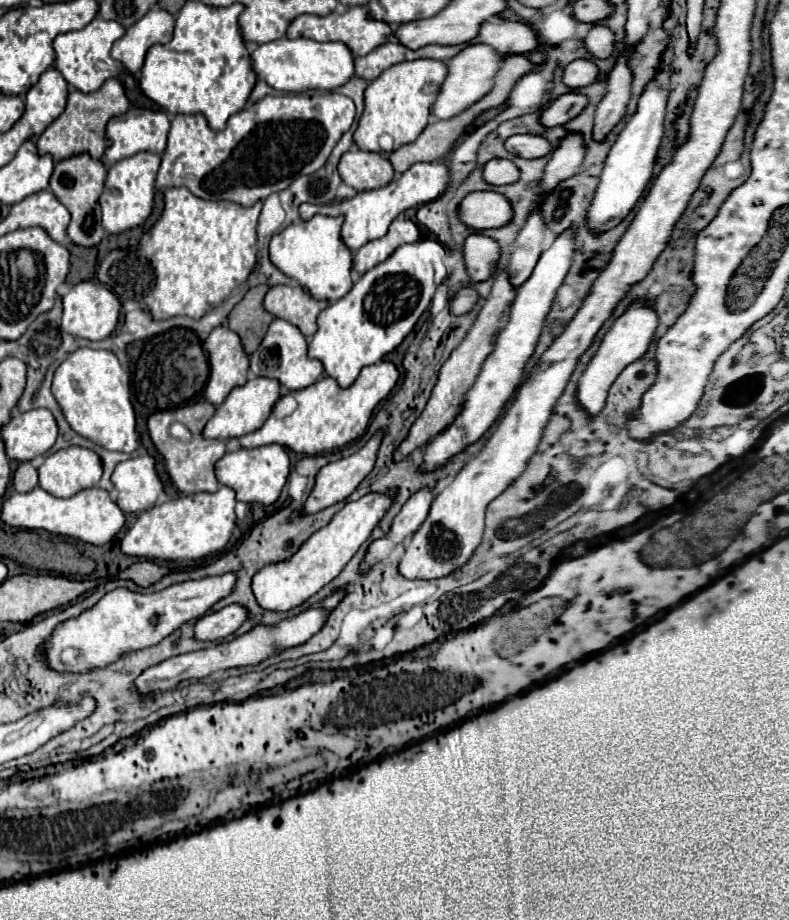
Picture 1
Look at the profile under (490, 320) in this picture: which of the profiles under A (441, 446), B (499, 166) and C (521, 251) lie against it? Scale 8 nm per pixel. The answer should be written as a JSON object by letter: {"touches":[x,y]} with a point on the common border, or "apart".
{"A":{"touches":[477,375]},"B":"apart","C":{"touches":[509,280]}}

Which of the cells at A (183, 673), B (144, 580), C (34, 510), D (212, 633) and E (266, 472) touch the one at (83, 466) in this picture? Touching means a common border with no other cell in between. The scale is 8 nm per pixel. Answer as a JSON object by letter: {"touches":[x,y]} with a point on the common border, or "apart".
{"A":"apart","B":"apart","C":{"touches":[65,497]},"D":"apart","E":"apart"}

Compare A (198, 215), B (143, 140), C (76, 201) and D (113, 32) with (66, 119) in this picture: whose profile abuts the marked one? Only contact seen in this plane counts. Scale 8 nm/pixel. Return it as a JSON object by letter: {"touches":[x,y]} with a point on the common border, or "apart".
{"A":"apart","B":{"touches":[106,128]},"C":{"touches":[79,153]},"D":{"touches":[94,90]}}

